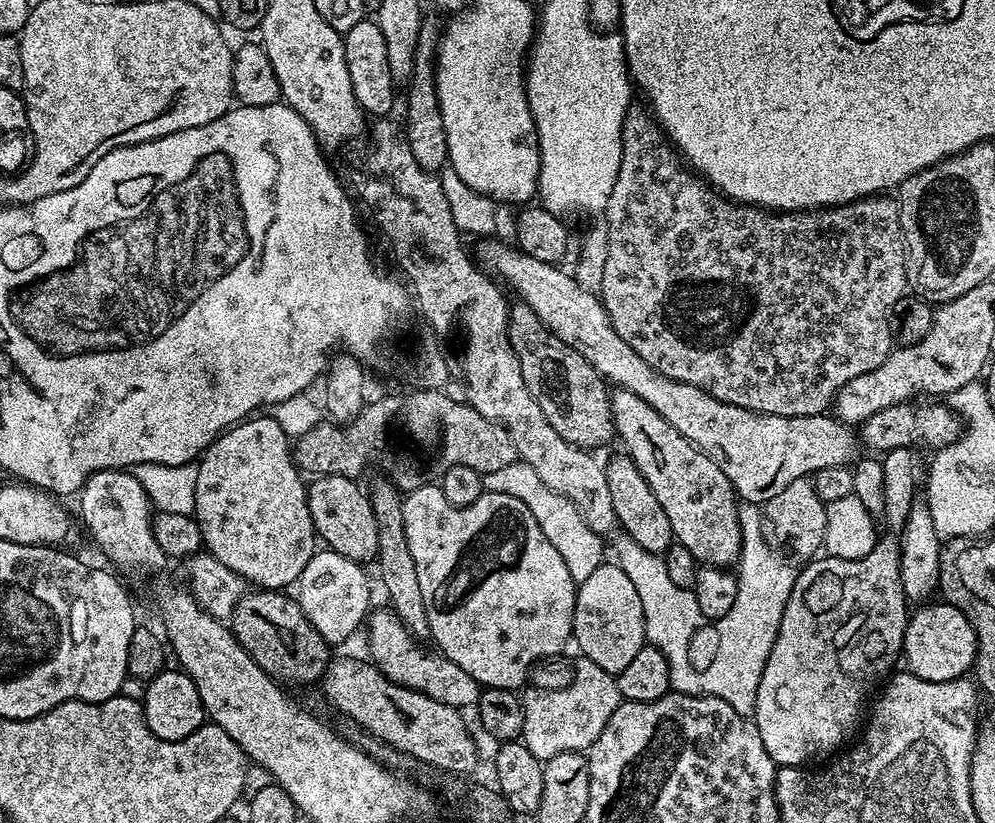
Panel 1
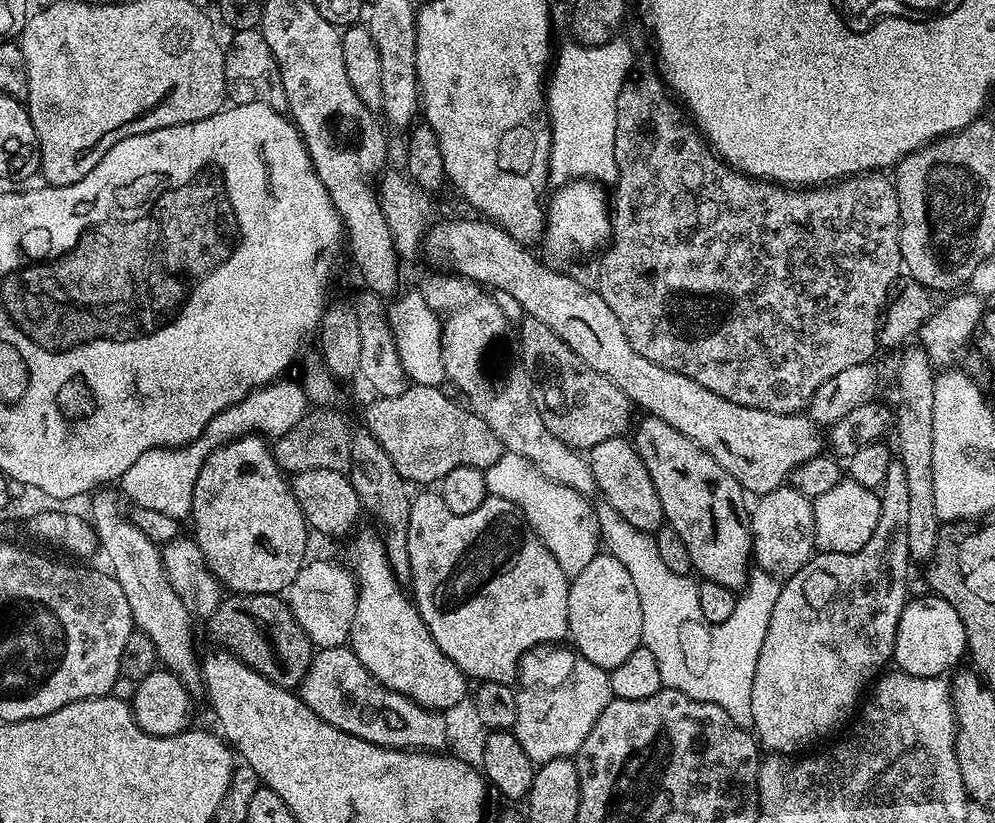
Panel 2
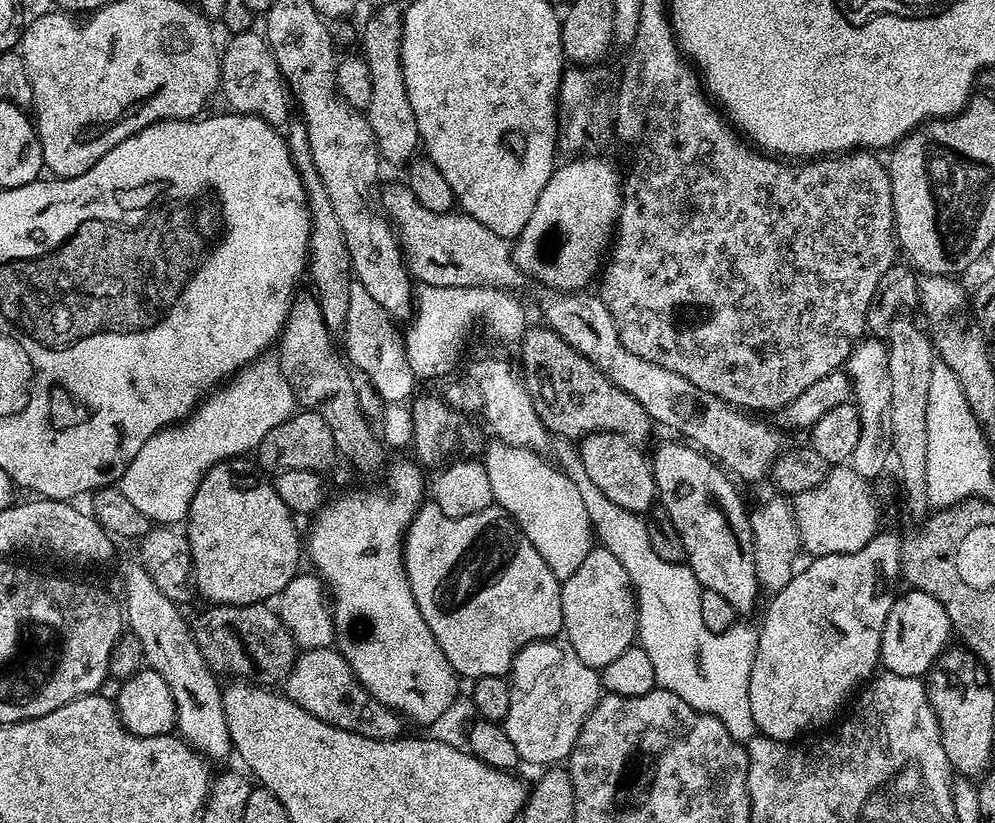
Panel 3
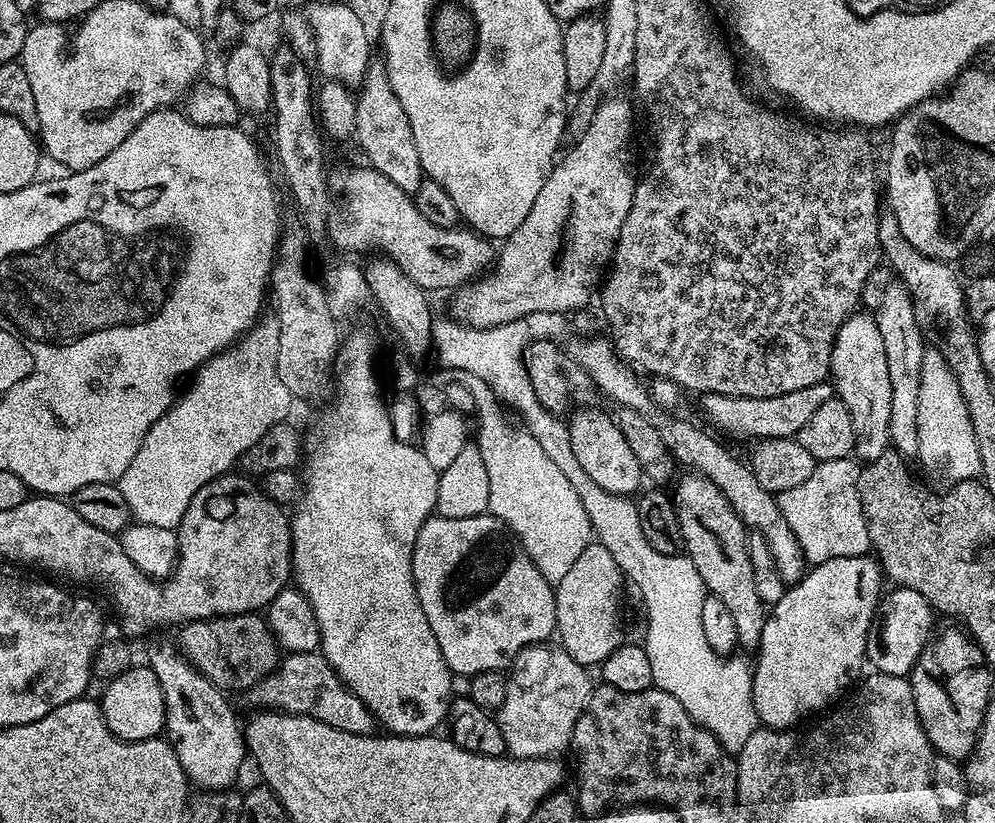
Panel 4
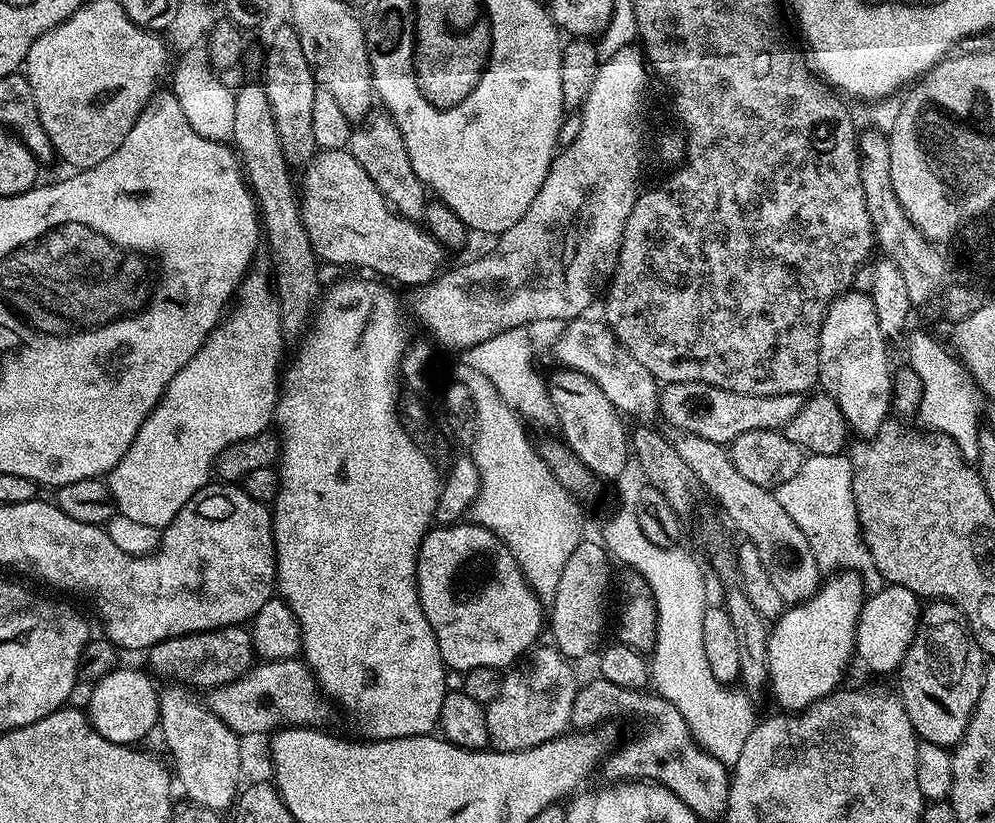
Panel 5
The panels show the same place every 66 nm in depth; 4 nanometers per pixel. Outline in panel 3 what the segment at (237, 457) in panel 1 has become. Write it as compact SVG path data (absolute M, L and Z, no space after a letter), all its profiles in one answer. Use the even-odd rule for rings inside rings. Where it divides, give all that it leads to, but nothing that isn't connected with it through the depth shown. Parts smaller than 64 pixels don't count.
M248 458L224 460L221 464L215 464L202 478L186 517L195 591L197 588L208 599L209 605L246 606L279 597L286 582L290 582L301 571L302 532L296 529L296 521L297 517L282 502L273 481L265 475L259 464Z

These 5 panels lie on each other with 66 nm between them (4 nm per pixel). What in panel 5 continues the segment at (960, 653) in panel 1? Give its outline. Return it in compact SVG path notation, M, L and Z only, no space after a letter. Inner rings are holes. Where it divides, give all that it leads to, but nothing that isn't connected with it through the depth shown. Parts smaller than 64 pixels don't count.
M885 583L878 593L869 595L862 606L856 627L855 655L858 660L872 672L895 673L916 637L921 611L921 597L906 590L906 586Z

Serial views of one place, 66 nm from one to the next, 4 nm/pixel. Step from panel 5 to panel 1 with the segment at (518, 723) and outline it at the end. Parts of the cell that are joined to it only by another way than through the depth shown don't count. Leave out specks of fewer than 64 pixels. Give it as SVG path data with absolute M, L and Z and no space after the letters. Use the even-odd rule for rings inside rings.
M574 654L569 660L549 658L533 667L530 683L523 689L524 730L522 742L541 762L554 758L554 754L563 752L584 752L602 734L610 714L618 710L622 697L616 685L615 675L602 670L601 666L581 654Z

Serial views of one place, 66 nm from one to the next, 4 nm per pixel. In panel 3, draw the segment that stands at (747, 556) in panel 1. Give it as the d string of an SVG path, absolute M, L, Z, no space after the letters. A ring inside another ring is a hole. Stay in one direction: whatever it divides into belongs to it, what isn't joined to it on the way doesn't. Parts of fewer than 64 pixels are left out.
M557 439L555 459L559 467L578 486L586 514L590 514L595 539L610 550L626 568L635 591L636 630L639 647L646 650L659 687L670 690L690 702L694 710L718 718L735 740L747 742L757 735L754 714L750 714L750 666L756 653L757 629L737 622L724 632L712 632L702 622L702 610L698 606L700 583L687 563L665 562L654 554L650 546L647 523L637 513L622 510L586 474L582 466L579 447L573 441Z

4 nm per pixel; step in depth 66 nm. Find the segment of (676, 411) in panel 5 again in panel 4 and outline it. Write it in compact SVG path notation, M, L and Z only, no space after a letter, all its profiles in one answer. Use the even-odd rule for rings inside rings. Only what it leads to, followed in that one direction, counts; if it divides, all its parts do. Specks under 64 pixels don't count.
M821 382L802 386L802 390L790 390L790 394L774 394L774 398L746 398L745 396L719 396L713 392L701 395L700 404L716 428L732 436L756 436L757 441L799 437L802 426L814 418L814 410L822 402L833 399L831 383Z

